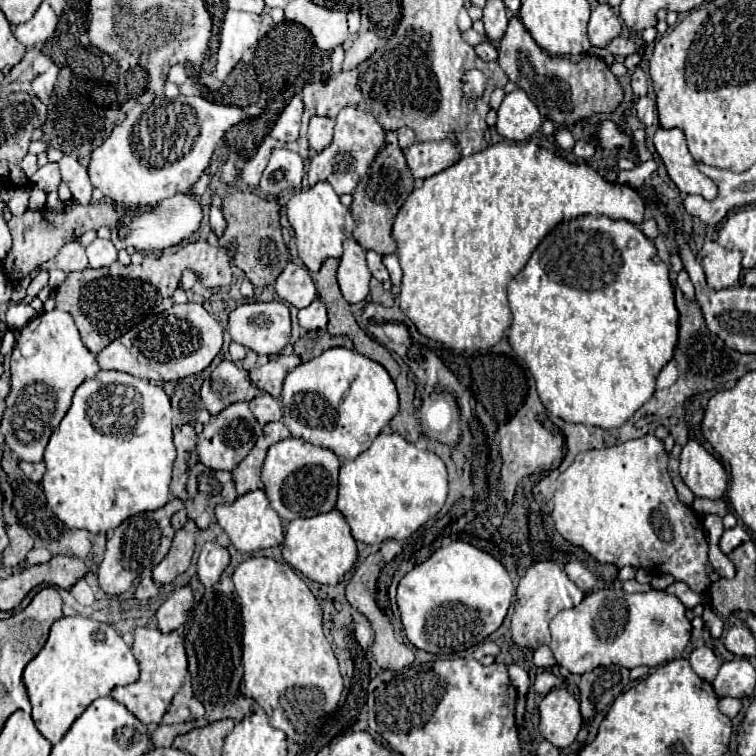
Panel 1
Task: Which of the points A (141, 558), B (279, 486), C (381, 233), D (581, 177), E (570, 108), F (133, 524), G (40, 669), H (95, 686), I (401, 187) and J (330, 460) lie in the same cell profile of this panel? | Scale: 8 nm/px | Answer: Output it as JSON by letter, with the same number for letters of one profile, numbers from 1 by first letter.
{"A":1,"B":2,"C":3,"D":4,"E":5,"F":1,"G":6,"H":6,"I":3,"J":2}

